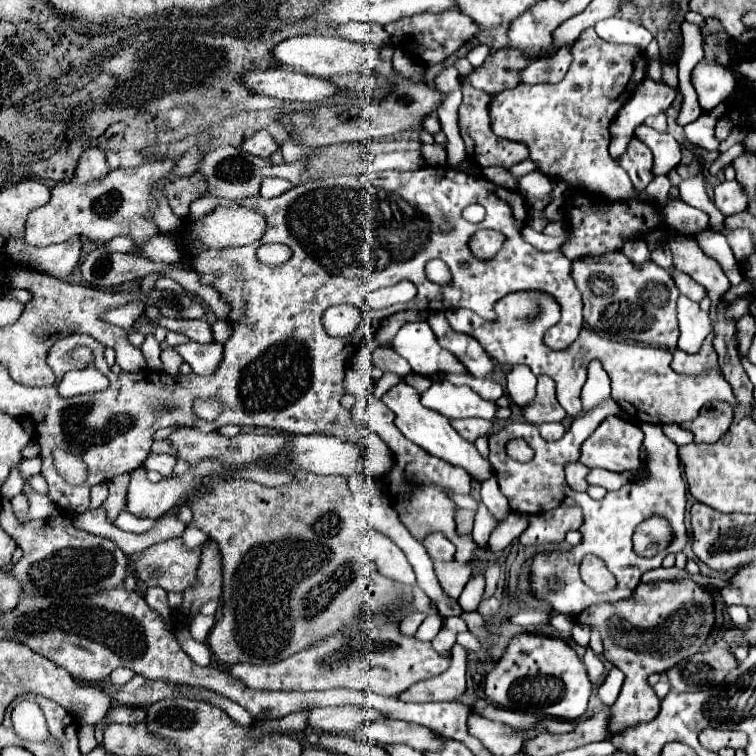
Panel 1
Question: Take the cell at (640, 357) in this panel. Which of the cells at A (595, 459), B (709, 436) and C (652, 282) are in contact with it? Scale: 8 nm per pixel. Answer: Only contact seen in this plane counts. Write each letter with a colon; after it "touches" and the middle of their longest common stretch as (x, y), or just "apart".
A: touches (632, 421)
B: touches (705, 405)
C: touches (626, 342)

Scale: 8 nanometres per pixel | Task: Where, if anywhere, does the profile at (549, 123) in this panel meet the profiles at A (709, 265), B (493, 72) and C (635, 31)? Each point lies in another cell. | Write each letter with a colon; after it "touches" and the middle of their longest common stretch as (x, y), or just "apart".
A: touches (682, 235)
B: touches (506, 89)
C: touches (617, 43)

